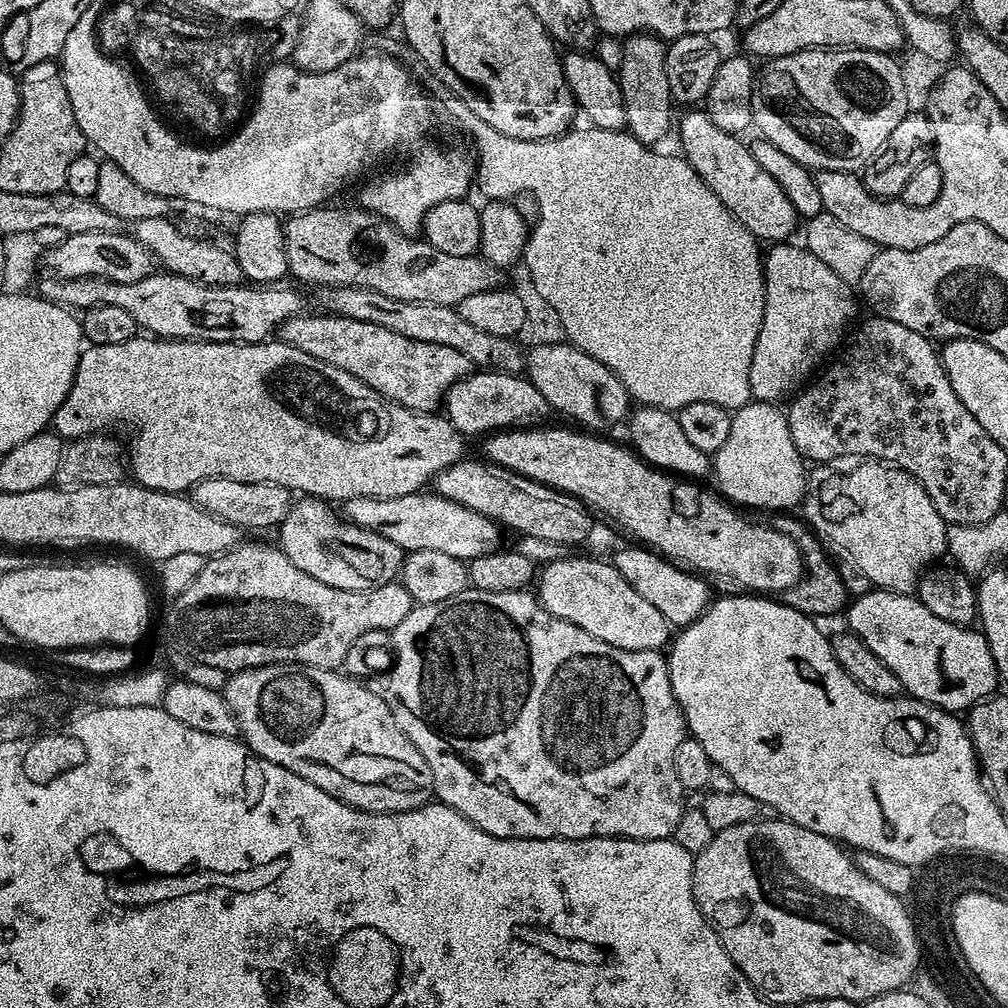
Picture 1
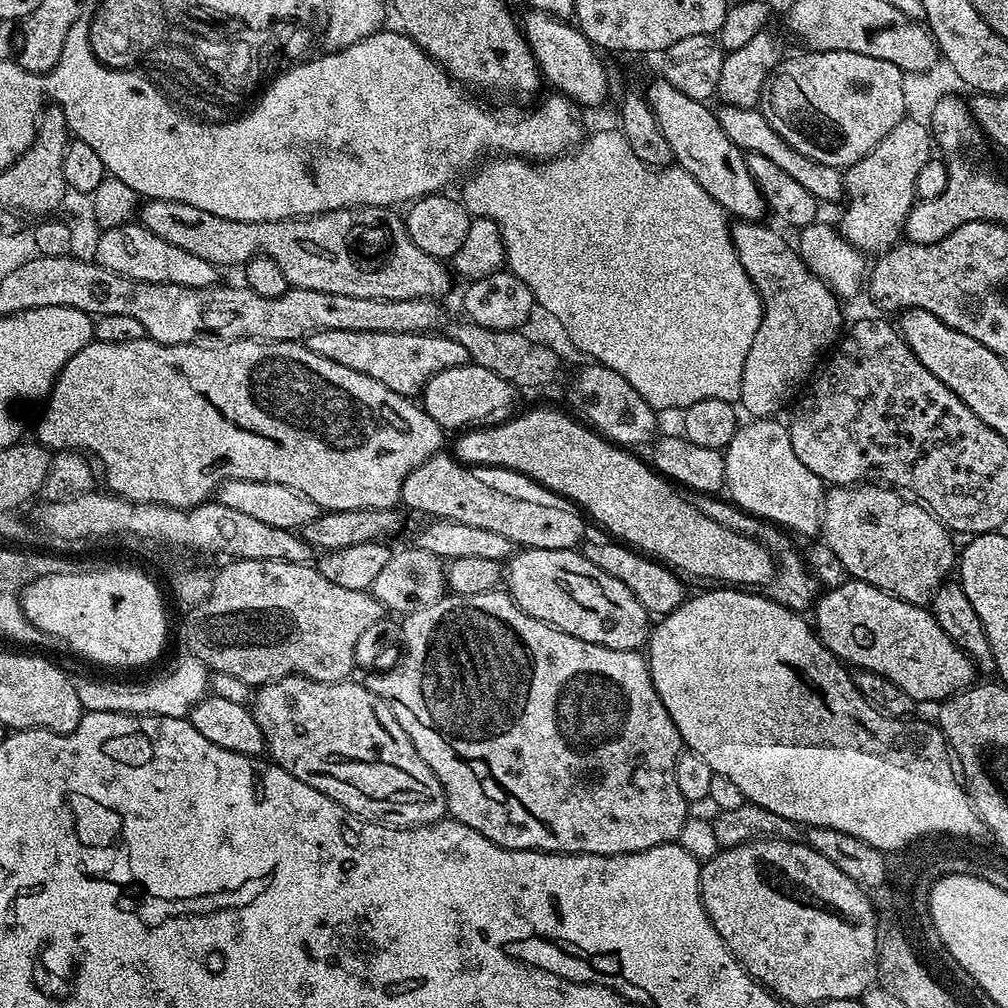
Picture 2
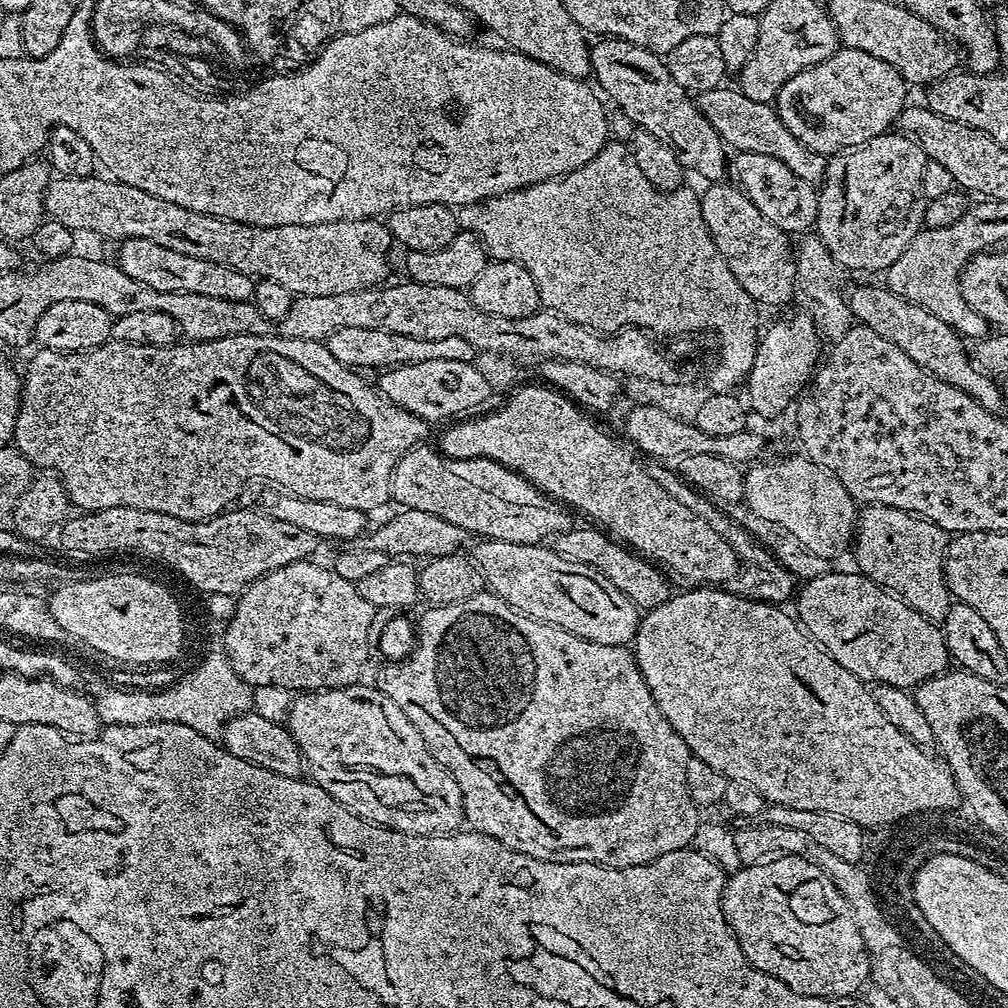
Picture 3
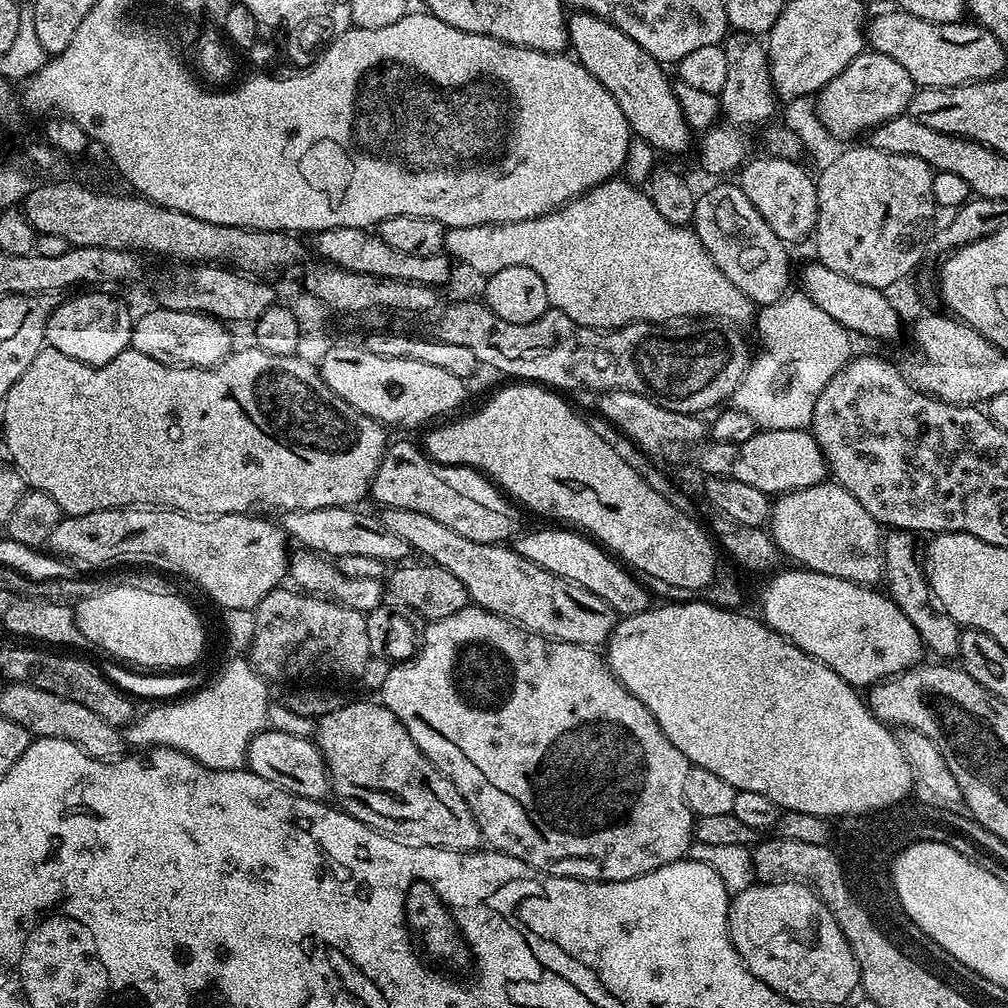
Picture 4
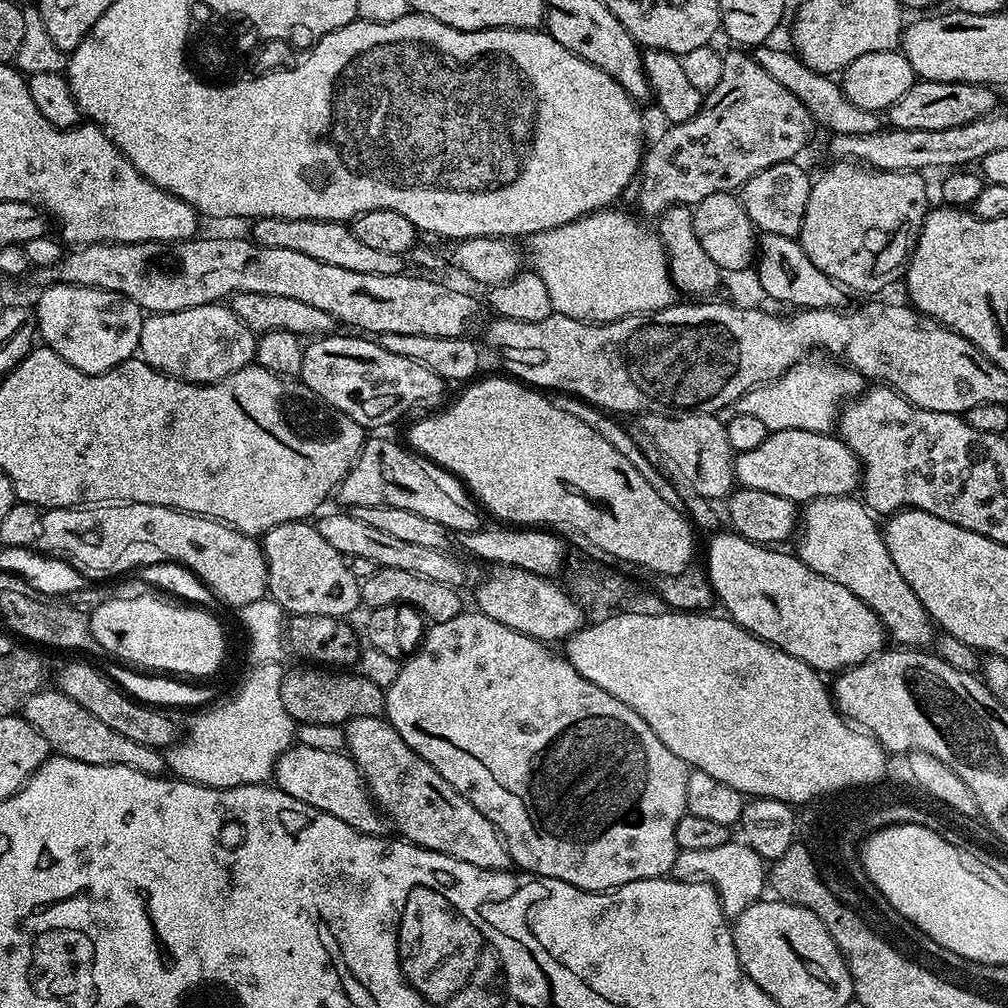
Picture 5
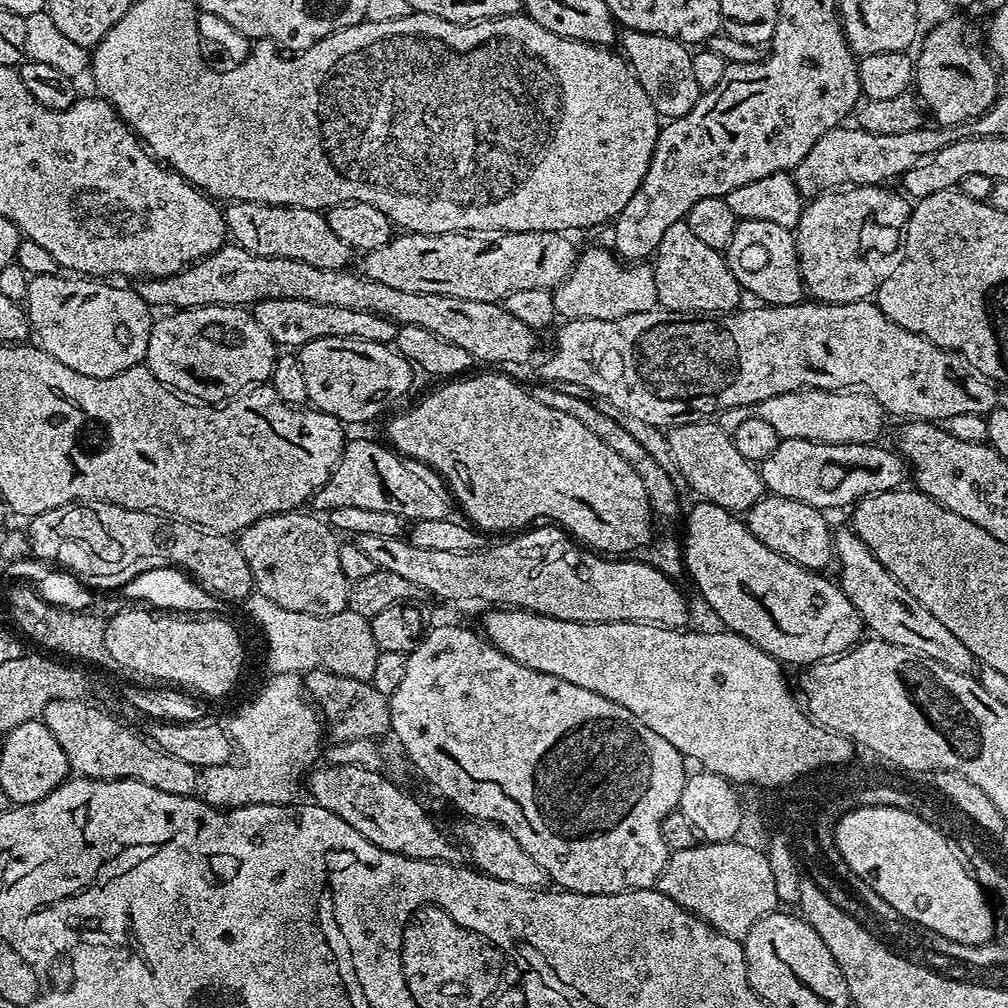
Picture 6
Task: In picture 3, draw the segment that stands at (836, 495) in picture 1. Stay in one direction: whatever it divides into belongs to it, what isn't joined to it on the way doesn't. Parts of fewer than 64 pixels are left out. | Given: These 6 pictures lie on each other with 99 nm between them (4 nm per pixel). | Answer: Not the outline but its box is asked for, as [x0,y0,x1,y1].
[854,506,950,626]

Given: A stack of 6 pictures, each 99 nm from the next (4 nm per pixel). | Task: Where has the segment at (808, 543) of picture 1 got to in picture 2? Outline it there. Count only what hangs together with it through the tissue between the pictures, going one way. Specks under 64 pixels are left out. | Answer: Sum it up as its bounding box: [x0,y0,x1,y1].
[691,494,822,614]

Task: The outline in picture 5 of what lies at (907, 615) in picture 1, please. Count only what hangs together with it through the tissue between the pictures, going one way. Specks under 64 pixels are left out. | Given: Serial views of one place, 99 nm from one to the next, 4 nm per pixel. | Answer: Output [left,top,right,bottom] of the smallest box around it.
[706,530,886,674]

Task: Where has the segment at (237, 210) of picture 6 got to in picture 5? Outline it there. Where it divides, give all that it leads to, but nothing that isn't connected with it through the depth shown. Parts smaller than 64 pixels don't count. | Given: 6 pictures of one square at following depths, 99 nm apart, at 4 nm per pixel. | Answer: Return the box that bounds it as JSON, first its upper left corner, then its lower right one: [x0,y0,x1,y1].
[251,218,405,276]

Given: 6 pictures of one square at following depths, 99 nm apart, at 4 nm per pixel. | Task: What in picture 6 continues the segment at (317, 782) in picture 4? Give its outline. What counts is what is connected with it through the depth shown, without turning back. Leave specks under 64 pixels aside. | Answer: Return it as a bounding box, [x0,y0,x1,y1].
[306,763,457,860]

